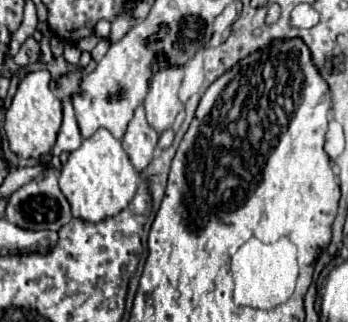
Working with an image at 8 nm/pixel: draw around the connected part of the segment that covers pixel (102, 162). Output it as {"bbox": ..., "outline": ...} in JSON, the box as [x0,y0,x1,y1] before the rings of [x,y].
{"bbox":[60,128,140,222],"outline":[[[100,128],[94,136],[86,138],[82,146],[70,152],[68,162],[60,172],[60,190],[72,206],[72,214],[86,222],[102,222],[104,218],[116,216],[128,206],[138,188],[140,174],[130,164],[120,140],[116,140],[106,128]]]}

